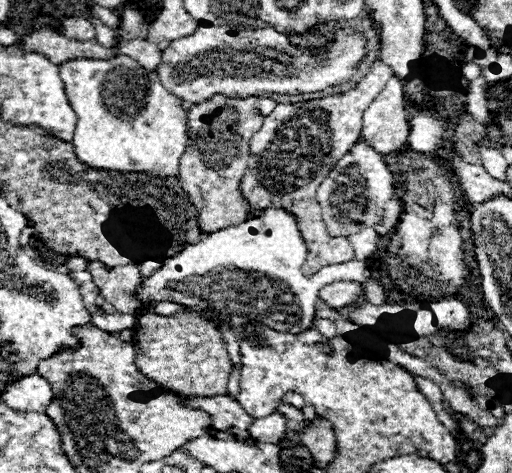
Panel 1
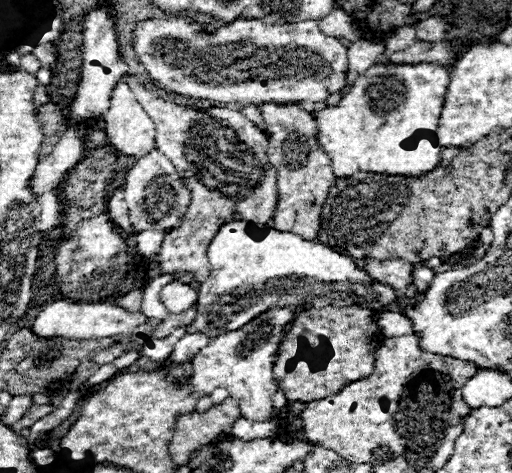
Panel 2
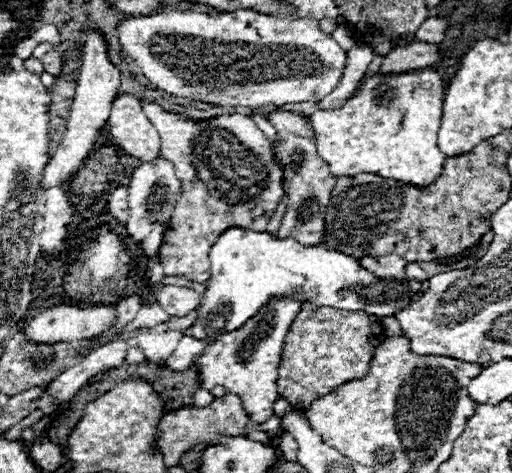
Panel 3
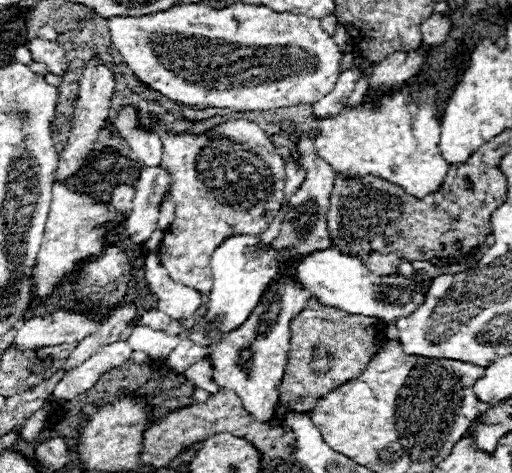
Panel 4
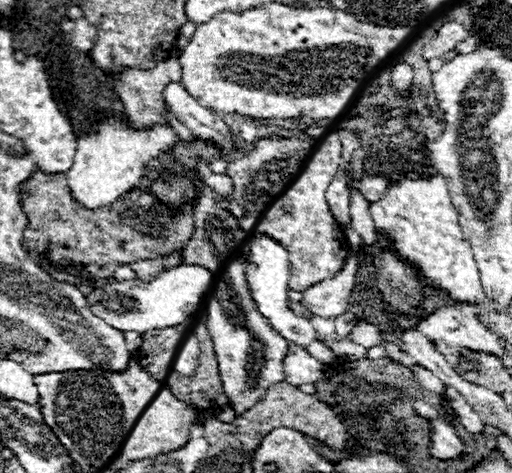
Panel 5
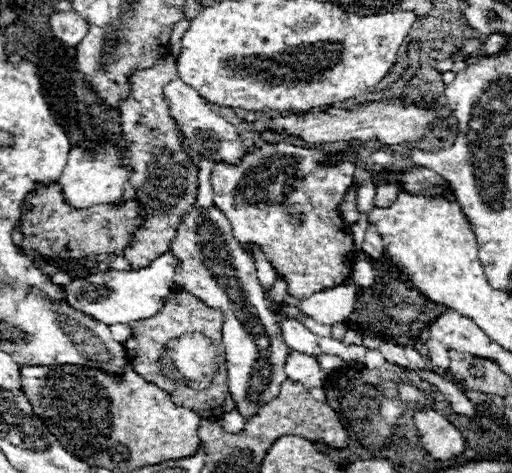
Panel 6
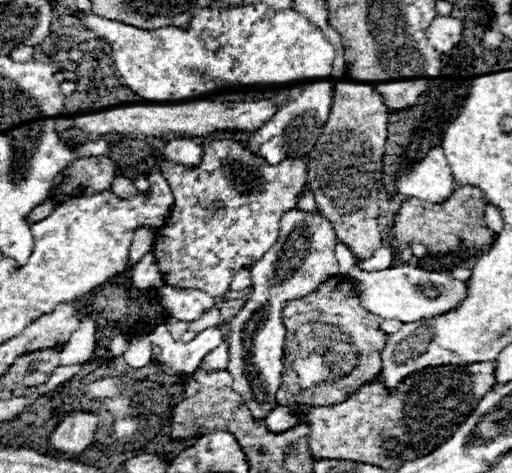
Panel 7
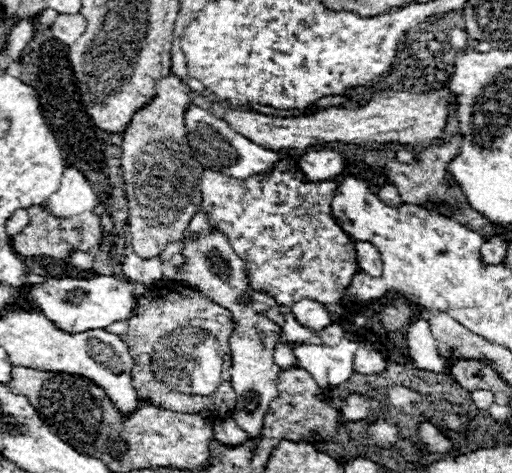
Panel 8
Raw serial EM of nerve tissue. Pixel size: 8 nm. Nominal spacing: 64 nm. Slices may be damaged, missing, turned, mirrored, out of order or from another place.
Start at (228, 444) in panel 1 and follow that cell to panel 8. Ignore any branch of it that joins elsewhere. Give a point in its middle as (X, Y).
(290, 460)

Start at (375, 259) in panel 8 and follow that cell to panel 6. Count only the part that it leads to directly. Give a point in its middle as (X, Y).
(373, 246)

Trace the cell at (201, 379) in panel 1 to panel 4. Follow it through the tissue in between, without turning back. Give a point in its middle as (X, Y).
(326, 353)

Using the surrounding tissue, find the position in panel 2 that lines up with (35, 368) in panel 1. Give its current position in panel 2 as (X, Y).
(476, 368)

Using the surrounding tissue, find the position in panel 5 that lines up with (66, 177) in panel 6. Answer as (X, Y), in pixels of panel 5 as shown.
(71, 181)

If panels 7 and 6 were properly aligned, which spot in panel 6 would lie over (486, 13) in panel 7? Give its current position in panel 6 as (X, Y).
(26, 8)

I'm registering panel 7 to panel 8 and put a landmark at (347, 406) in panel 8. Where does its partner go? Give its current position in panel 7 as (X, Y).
(163, 401)

